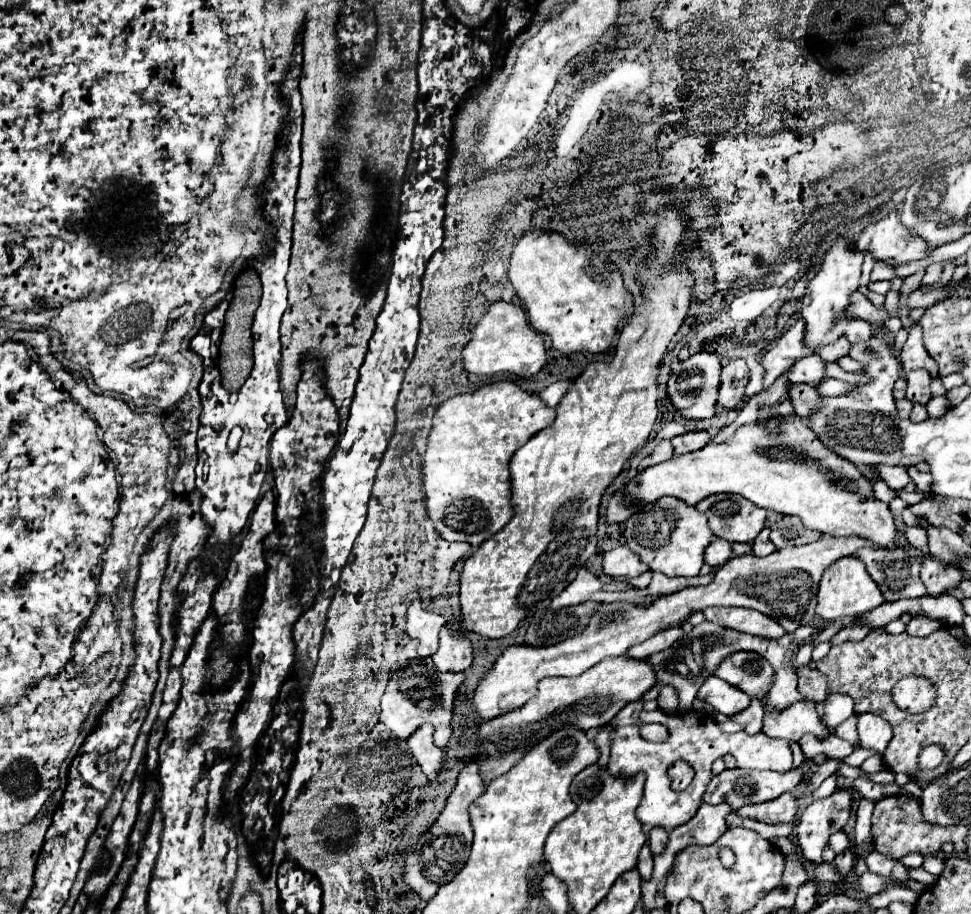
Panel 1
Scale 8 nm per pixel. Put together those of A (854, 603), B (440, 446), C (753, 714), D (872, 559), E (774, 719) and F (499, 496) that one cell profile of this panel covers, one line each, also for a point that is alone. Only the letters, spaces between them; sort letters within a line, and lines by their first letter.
A
B F
C
D
E

